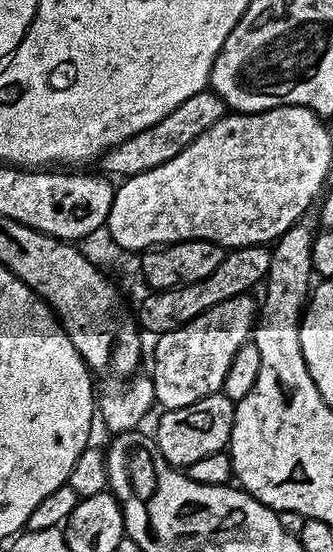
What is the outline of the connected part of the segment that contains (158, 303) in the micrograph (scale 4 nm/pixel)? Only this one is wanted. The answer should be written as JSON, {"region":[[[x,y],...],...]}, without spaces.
{"region":[[[267,244],[231,248],[227,250],[225,260],[221,260],[221,264],[211,275],[205,276],[205,280],[201,280],[197,284],[182,286],[176,290],[144,293],[143,303],[139,306],[139,314],[137,313],[138,325],[144,331],[152,330],[152,335],[158,336],[189,324],[189,320],[201,316],[201,312],[221,304],[225,300],[233,300],[237,296],[254,291],[254,286],[258,282],[260,285],[269,272],[271,251],[272,247]]]}

